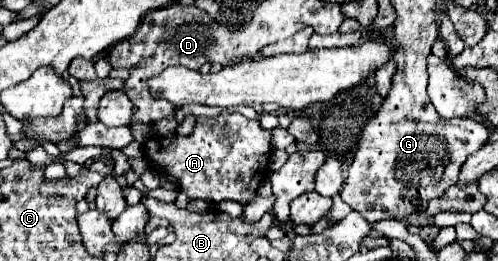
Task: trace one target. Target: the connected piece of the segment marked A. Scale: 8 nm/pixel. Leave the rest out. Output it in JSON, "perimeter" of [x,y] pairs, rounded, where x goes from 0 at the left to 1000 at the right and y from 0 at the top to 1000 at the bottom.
{"perimeter":[[[444,437],[436,452],[396,452],[384,521],[303,521],[291,552],[291,598],[307,644],[331,651],[359,690],[363,728],[380,759],[408,759],[424,782],[444,766],[472,766],[480,782],[496,782],[512,743],[524,697],[536,682],[536,628],[544,590],[544,506],[528,498],[516,460],[500,460],[488,437]]]}

